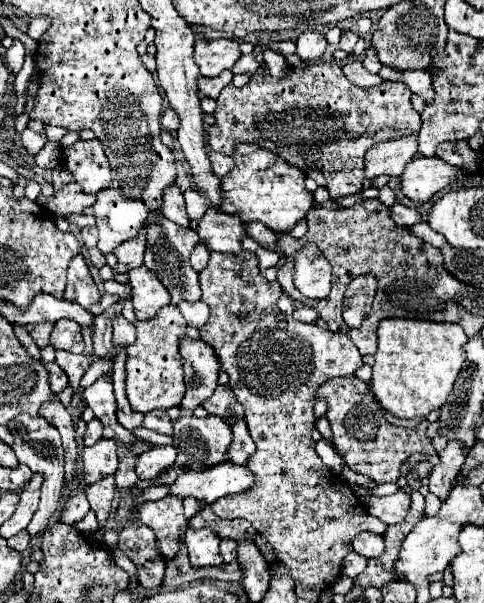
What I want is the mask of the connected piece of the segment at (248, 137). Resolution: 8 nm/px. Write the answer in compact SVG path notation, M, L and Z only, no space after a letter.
M306 62L304 68L290 66L286 70L286 76L280 80L270 76L268 64L262 64L260 72L256 72L256 76L252 76L252 80L246 86L236 88L230 84L220 92L218 106L214 110L216 122L208 126L206 142L214 152L222 154L232 154L232 148L236 144L246 142L246 144L258 144L274 152L288 164L296 164L296 156L316 162L316 166L320 166L324 178L328 180L328 192L332 200L336 200L342 196L358 194L362 190L364 154L368 148L372 148L380 140L418 134L422 120L420 114L412 108L410 94L412 92L408 92L406 84L388 80L372 88L358 88L352 82L348 82L348 78L342 74L342 68L336 62Z

